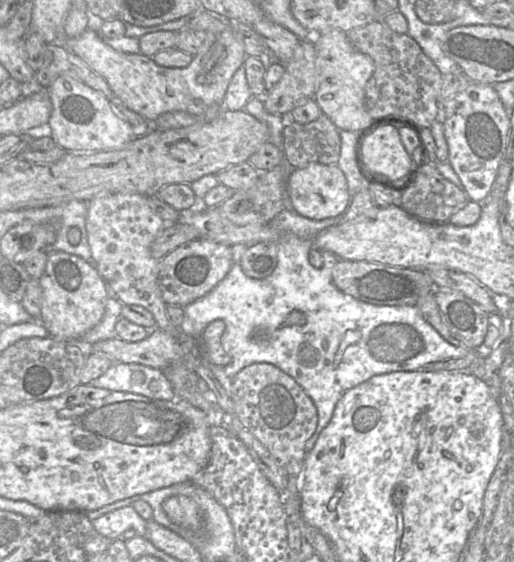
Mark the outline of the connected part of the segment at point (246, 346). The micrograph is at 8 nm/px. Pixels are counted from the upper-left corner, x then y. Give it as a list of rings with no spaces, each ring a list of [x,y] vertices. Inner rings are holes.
[[[287,209],[282,210],[268,223],[280,232],[280,239],[277,241],[278,262],[274,271],[264,279],[254,279],[246,276],[241,265],[235,263],[217,286],[184,308],[184,314],[192,322],[191,337],[197,341],[209,323],[217,319],[224,321],[221,346],[230,357],[229,364],[224,367],[224,372],[230,379],[246,366],[270,363],[291,376],[302,387],[318,412],[318,424],[314,434],[306,442],[306,453],[314,448],[321,431],[330,422],[338,401],[346,391],[376,375],[422,370],[428,364],[460,359],[468,353],[468,350],[447,342],[424,319],[416,305],[374,305],[341,292],[332,281],[333,267],[339,261],[332,252],[321,251],[321,268],[315,268],[309,263],[308,255],[314,247],[313,239],[326,228],[344,223],[343,215],[344,213],[323,220],[313,220]],[[255,328],[263,328],[268,333],[269,340],[255,341],[252,338]]]

